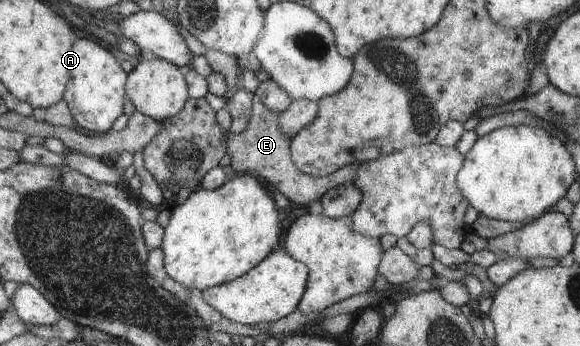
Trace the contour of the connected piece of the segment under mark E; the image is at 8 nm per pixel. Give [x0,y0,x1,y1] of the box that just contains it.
[227,94,361,206]

